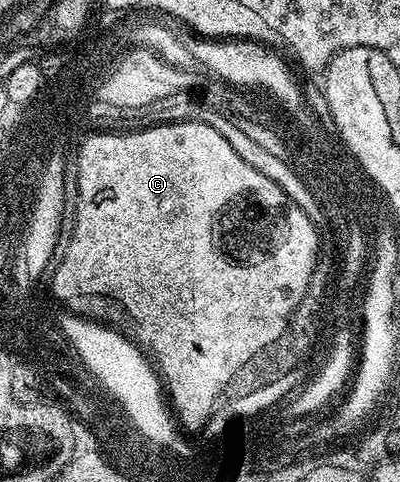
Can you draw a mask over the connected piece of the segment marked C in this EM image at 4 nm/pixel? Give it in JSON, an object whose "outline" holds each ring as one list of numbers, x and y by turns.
{"outline":[[199,121,155,123,150,127,140,127,135,132,92,133,89,139,81,143,79,153,73,158,73,209,74,205,73,224,77,232,68,262,64,262,64,268,56,277,56,290,109,293,133,307,144,333,146,348,157,357,158,368,171,384,180,426,187,431,200,429,223,381,247,360,247,356,251,356,251,351,275,336,280,322,287,317,287,309,308,296,308,285,321,254,320,230,316,229,310,218,303,216,301,207,287,197,284,189,245,163,213,127]]}

